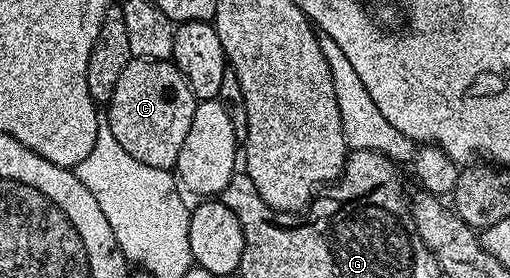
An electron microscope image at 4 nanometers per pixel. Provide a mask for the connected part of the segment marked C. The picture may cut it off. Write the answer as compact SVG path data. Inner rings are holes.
M164 59L129 60L127 69L119 73L119 85L115 85L115 93L111 93L111 101L107 104L107 122L115 141L135 157L135 161L143 161L143 165L176 168L179 149L183 149L183 141L187 137L187 129L191 129L191 117L195 117L198 99L191 93L185 78L172 61Z

